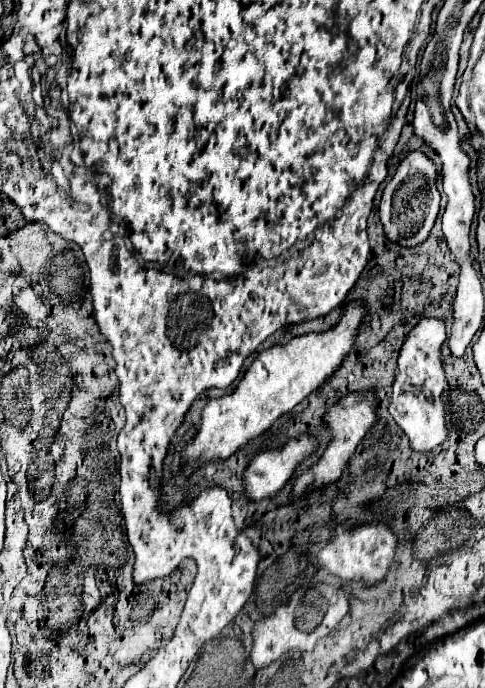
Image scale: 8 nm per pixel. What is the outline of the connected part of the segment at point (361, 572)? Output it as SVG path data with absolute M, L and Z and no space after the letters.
M344 524L336 526L334 536L330 544L326 544L318 554L316 554L316 566L332 572L334 576L342 576L350 582L364 580L368 584L380 582L396 554L396 536L388 526L382 524L368 524L368 526L358 526L352 530L346 530Z

